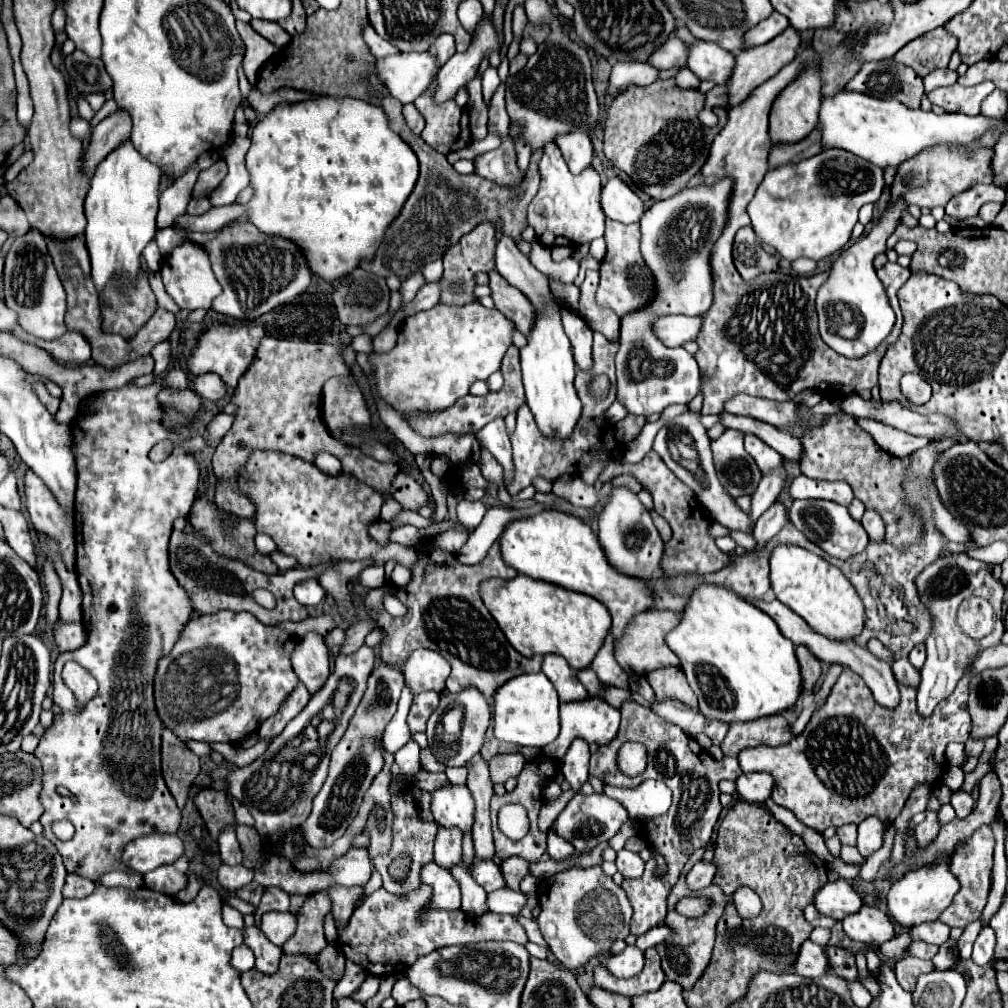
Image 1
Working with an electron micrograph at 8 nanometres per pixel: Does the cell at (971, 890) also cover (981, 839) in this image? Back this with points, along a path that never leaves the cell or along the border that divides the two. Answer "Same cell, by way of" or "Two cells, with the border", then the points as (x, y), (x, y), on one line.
Same cell, by way of (973, 865)

